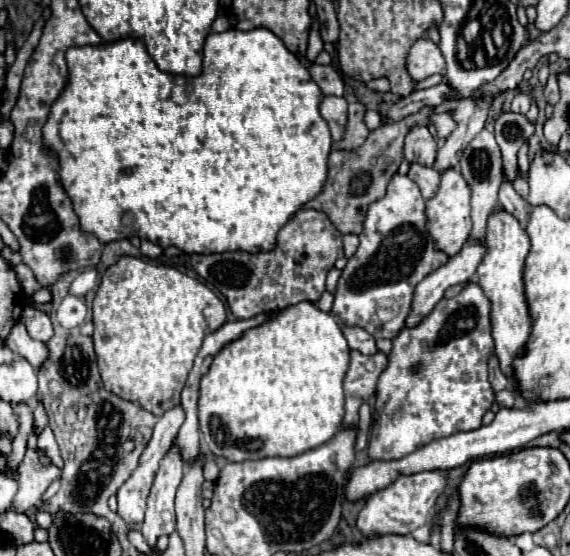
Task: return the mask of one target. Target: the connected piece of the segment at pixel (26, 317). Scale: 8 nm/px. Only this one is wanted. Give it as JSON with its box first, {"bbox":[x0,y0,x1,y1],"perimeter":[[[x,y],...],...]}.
{"bbox":[20,306,52,340],"perimeter":[[[26,306],[22,316],[20,316],[20,322],[26,326],[28,334],[34,338],[34,340],[50,340],[52,338],[52,322],[48,318],[48,314],[44,314],[42,310],[34,308],[34,306]]]}

